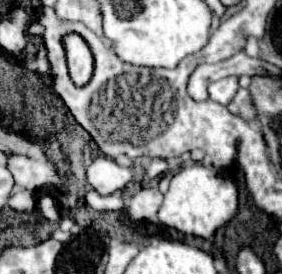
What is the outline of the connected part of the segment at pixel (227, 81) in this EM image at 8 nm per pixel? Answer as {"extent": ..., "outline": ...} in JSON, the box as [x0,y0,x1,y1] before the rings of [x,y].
{"extent":[209,77,239,105],"outline":[[[225,77],[225,79],[209,85],[209,99],[215,103],[221,103],[221,105],[229,105],[231,99],[235,97],[237,89],[239,89],[237,77]]]}

